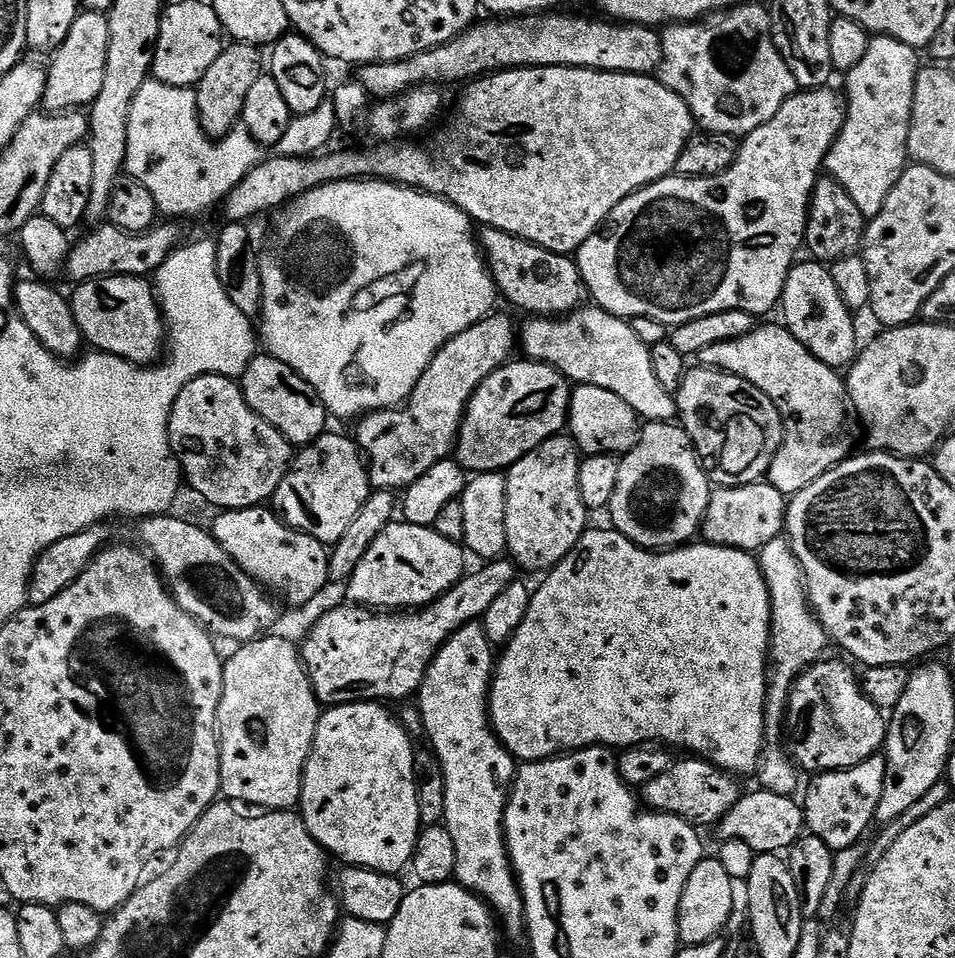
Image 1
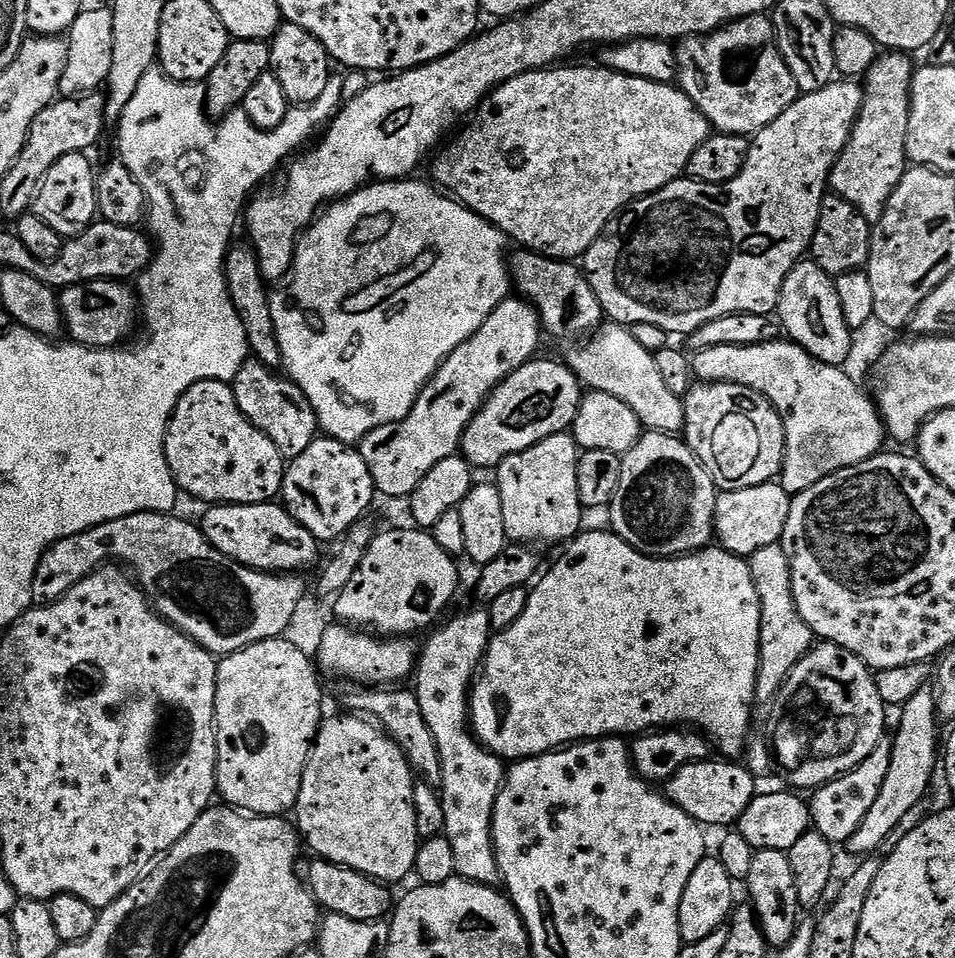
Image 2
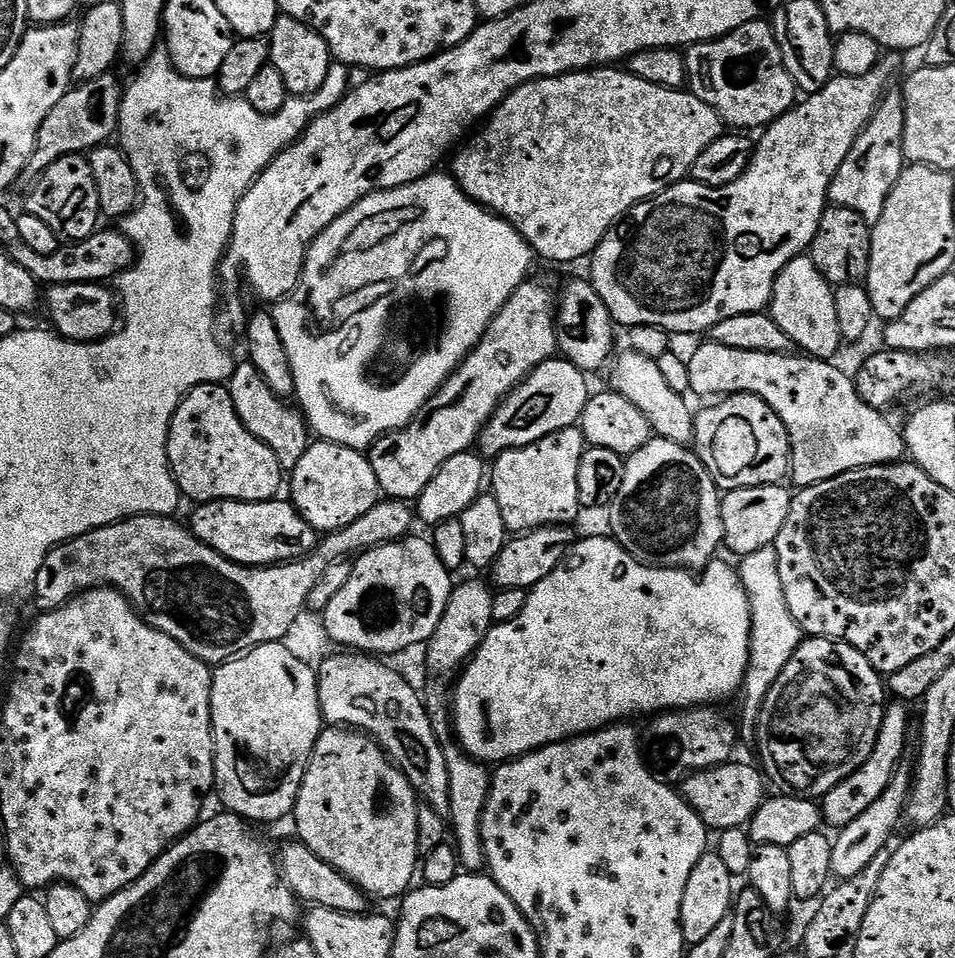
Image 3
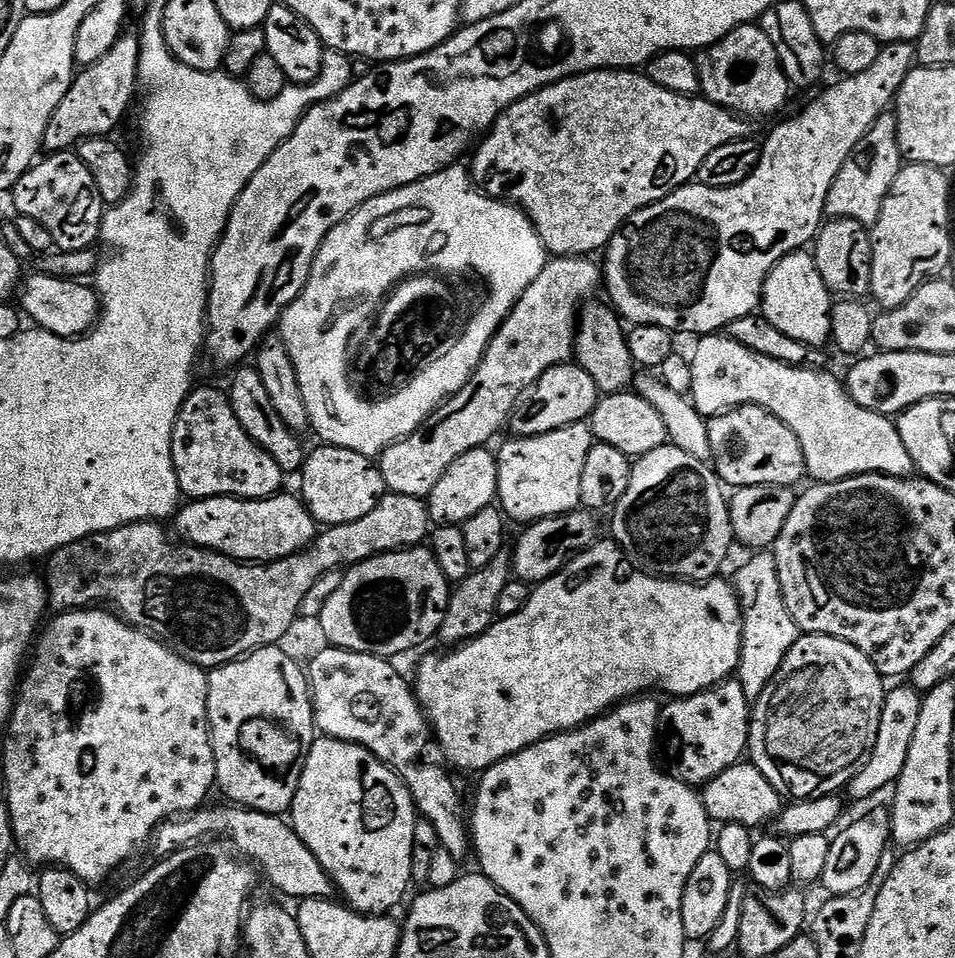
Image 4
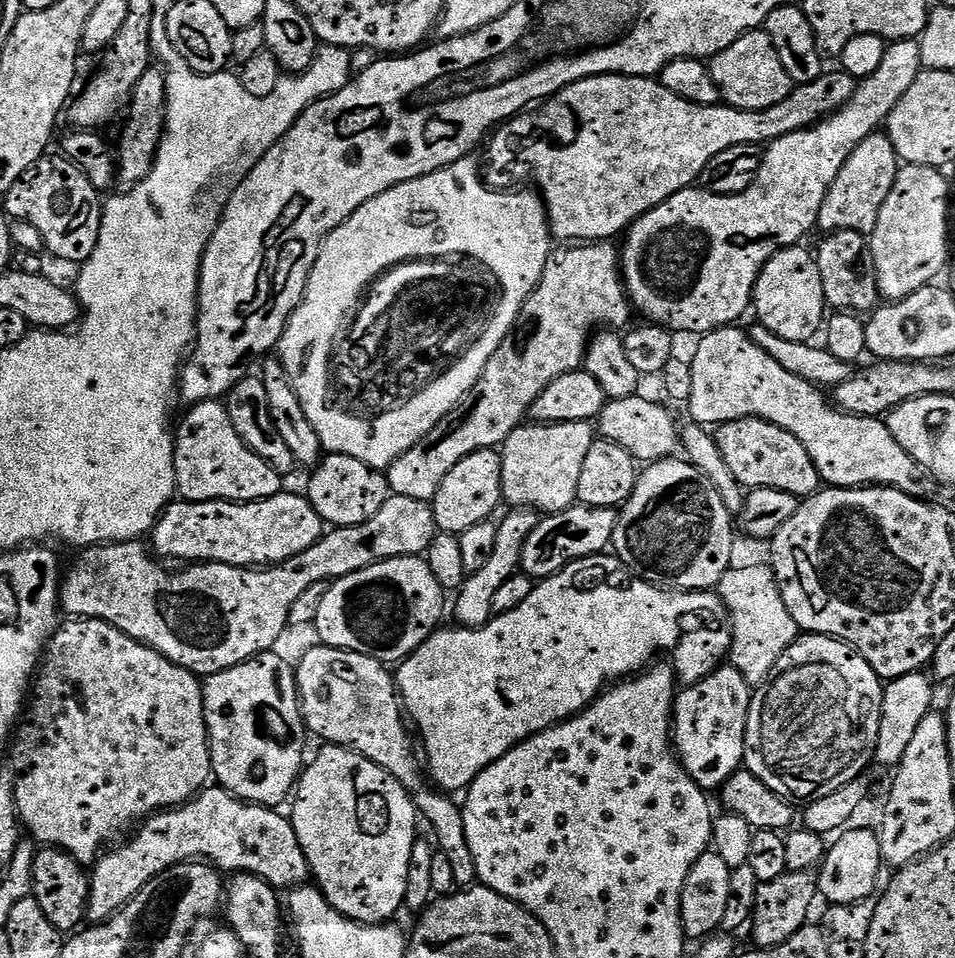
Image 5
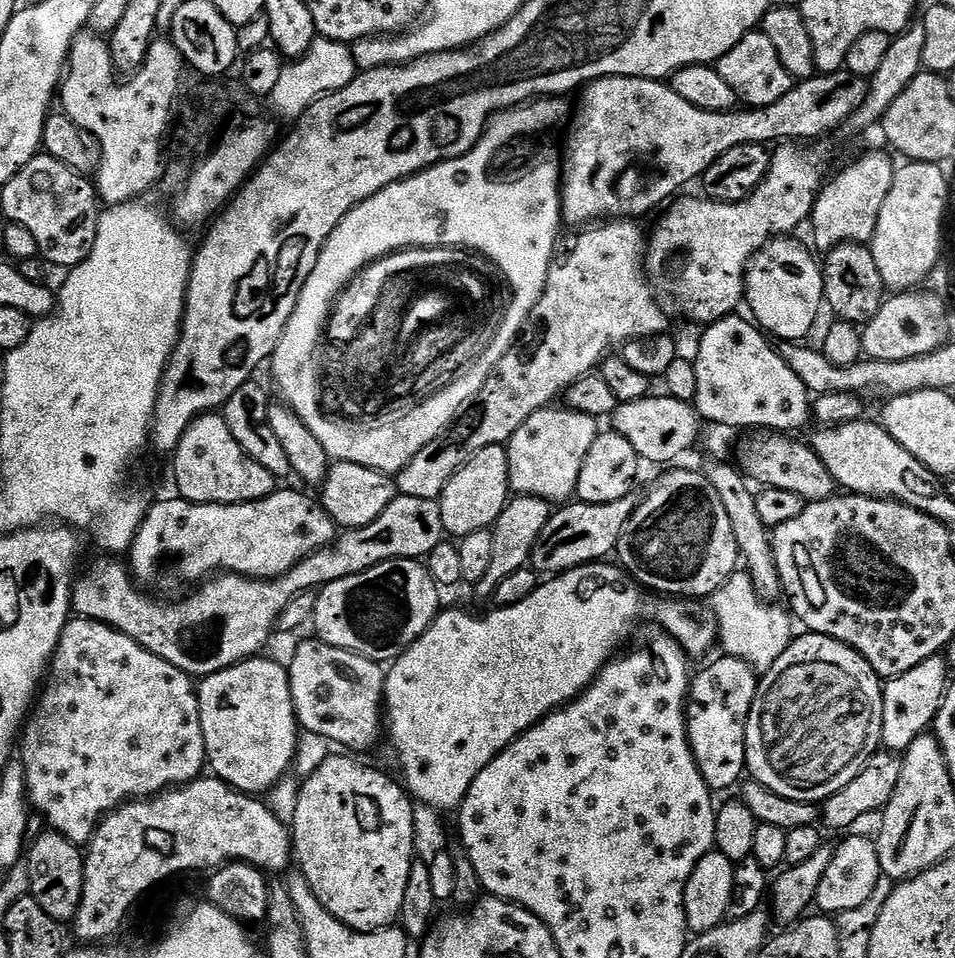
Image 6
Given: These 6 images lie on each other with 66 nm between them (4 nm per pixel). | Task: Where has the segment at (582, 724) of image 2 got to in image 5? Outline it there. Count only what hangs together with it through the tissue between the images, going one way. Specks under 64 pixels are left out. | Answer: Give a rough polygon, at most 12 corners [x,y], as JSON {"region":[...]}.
{"region":[[614,554],[543,577],[395,669],[435,787],[463,793],[665,652],[732,651],[719,594]]}

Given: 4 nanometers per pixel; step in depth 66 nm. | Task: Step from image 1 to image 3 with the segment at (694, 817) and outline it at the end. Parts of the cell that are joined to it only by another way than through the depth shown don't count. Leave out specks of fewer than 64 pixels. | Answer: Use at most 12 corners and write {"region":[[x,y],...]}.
{"region":[[761,769],[691,772],[685,802],[717,833],[751,824],[766,798]]}

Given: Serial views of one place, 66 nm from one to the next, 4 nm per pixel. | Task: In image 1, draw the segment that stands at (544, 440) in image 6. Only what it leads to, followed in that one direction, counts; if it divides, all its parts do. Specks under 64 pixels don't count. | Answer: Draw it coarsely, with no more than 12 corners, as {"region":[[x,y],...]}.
{"region":[[553,436],[506,472],[507,555],[547,573],[589,527]]}

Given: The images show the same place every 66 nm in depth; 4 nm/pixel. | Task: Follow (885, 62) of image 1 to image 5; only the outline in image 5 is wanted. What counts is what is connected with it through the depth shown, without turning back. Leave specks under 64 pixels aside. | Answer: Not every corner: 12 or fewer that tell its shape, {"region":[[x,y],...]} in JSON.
{"region":[[888,135],[852,151],[819,231],[871,234],[901,167]]}

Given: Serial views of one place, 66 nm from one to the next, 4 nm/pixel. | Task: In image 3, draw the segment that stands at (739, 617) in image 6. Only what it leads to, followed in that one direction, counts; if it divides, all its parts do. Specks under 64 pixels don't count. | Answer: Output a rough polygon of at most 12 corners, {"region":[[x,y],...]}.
{"region":[[775,547],[739,561],[752,607],[741,741],[802,633],[782,590]]}

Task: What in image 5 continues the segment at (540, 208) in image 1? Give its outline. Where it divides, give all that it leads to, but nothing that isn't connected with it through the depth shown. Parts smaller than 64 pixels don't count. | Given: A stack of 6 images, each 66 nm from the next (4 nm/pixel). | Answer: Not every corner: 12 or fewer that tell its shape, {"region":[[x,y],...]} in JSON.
{"region":[[843,70],[753,112],[591,76],[491,137],[560,242],[608,242],[730,146],[840,109]]}

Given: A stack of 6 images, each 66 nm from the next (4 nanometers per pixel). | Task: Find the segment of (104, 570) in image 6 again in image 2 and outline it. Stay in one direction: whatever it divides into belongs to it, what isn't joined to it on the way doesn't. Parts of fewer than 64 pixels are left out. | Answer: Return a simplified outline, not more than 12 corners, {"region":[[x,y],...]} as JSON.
{"region":[[176,515],[50,545],[33,601],[109,561],[217,658],[283,637],[303,575],[260,572]]}

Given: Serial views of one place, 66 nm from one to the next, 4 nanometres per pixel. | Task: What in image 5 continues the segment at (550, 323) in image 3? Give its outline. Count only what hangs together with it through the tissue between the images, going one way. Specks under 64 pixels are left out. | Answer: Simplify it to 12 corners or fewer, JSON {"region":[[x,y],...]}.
{"region":[[612,242],[549,255],[474,390],[387,468],[432,501],[634,316]]}

